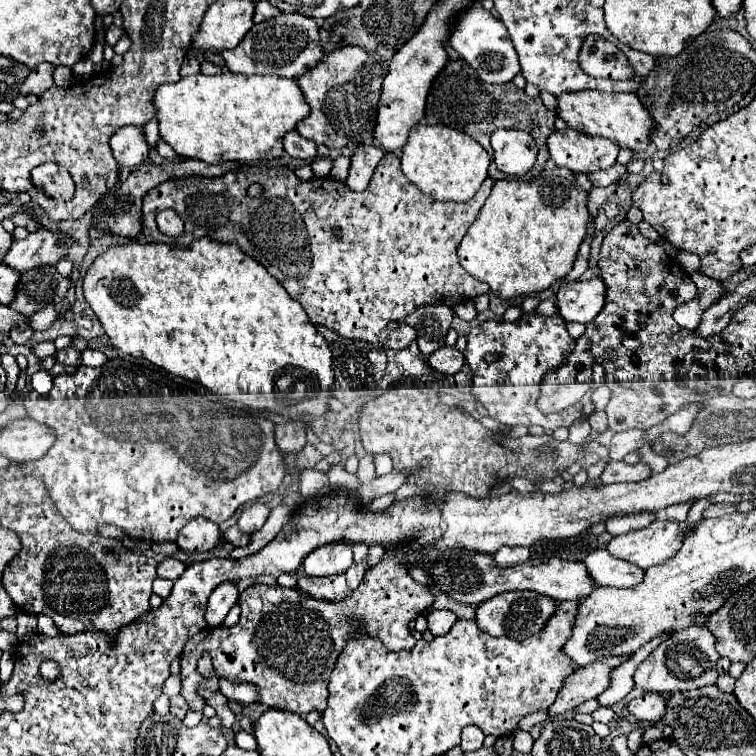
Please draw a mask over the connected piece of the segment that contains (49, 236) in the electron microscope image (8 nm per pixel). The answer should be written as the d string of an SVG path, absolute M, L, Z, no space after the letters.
M38 228L38 232L28 234L24 240L12 240L12 246L4 254L2 262L18 272L30 270L34 266L56 264L66 256L70 240L62 246L62 232L50 232L46 228Z

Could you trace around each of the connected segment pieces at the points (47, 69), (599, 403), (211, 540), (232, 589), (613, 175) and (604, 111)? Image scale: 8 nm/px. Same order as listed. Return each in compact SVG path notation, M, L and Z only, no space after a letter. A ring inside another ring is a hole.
M44 62L44 64L38 66L38 68L34 68L34 70L28 74L26 82L22 84L20 92L22 92L22 94L42 96L48 88L54 86L54 82L52 82L52 70L54 70L54 66L50 66L48 62Z
M600 386L600 388L592 394L592 402L594 402L596 410L604 410L606 404L608 404L608 400L610 400L610 390L608 390L606 386Z
M206 518L190 520L176 538L178 548L186 552L208 552L216 548L220 542L222 542L222 534L218 530L218 524Z
M224 582L222 586L218 586L218 590L212 592L206 606L206 614L204 614L206 624L212 628L222 626L228 610L236 604L236 600L238 600L238 590L234 582Z
M616 162L614 166L610 166L610 168L606 168L606 170L592 172L588 178L590 178L590 182L592 182L594 186L610 186L610 184L618 182L624 174L626 174L626 166L622 166L622 164Z
M582 90L578 94L562 94L558 96L558 116L568 124L568 128L588 134L602 136L618 144L620 148L628 148L634 154L642 154L650 144L650 134L656 130L654 118L648 108L640 102L636 94L610 94L600 90Z

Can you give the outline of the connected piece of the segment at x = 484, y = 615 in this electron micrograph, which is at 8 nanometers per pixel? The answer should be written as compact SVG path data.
M504 592L480 604L476 614L478 614L478 626L482 632L490 636L508 636L514 640L526 640L538 634L546 626L548 618L556 612L556 608L558 608L558 602L538 592Z

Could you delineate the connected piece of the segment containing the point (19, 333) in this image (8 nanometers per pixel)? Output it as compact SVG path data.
M14 328L14 330L10 330L10 336L16 344L28 344L32 334L34 334L32 328Z

